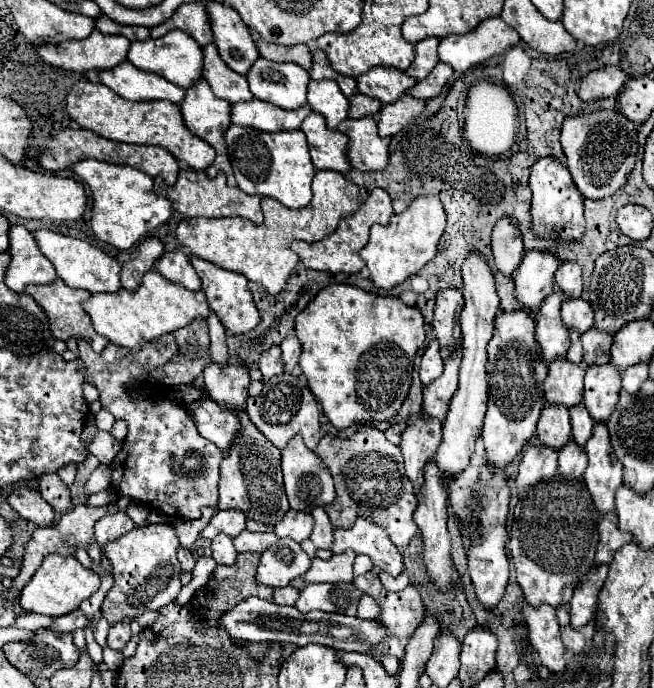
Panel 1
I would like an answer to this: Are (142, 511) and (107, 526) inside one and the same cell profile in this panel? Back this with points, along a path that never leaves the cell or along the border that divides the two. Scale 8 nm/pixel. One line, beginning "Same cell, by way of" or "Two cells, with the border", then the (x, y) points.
Two cells, with the border (133, 502), (128, 505), (126, 515), (137, 526)

